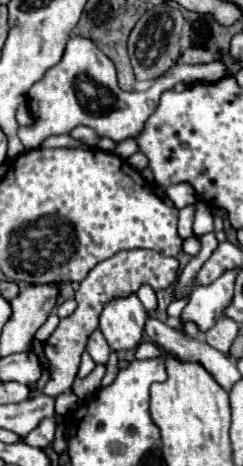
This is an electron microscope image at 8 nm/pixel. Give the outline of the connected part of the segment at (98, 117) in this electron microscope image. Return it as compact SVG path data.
M70 36L62 60L56 66L48 68L42 80L38 80L30 88L28 106L34 116L34 124L26 128L18 128L18 136L26 150L36 148L48 136L70 134L70 130L80 124L92 128L98 136L110 138L114 142L136 138L144 130L144 124L150 118L150 114L156 110L162 92L172 90L178 82L186 82L186 84L216 82L224 74L226 74L224 64L216 60L202 66L176 64L164 76L160 76L154 82L154 86L148 88L146 92L124 92L122 88L118 88L116 68L112 60L108 60L108 56L100 52L100 48L92 40Z

